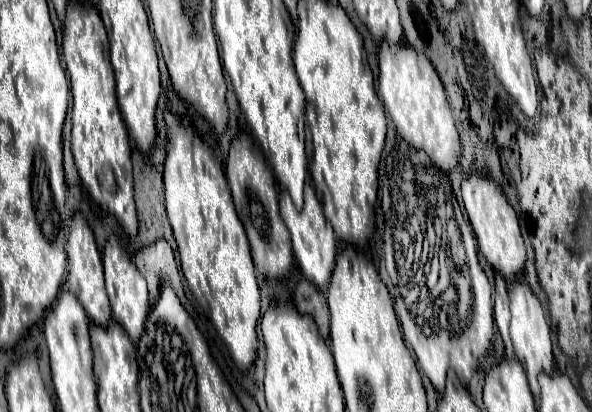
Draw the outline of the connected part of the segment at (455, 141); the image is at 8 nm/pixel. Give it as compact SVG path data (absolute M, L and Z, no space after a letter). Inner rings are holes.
M388 42L380 44L378 60L378 94L384 104L384 110L390 114L396 126L398 136L406 140L410 146L424 150L440 170L454 170L462 156L462 144L458 138L452 110L446 102L444 86L436 70L432 68L430 60L410 46L392 46Z

